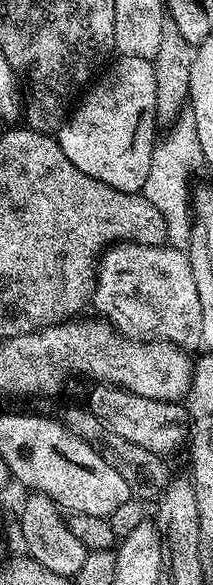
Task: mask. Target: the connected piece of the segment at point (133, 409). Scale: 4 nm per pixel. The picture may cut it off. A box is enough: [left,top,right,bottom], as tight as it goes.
[87,385,190,457]

